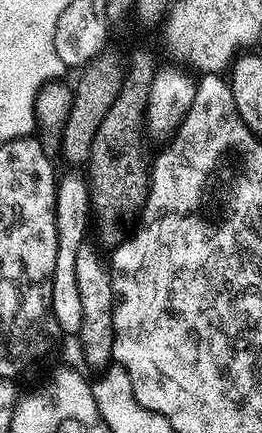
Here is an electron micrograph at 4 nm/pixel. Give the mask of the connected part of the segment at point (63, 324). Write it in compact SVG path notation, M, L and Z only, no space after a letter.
M84 176L64 177L57 182L55 195L55 215L57 216L57 250L55 251L55 271L51 287L51 312L57 320L57 328L62 334L80 334L83 323L83 302L79 299L78 284L75 283L75 255L81 244L87 240L85 227L89 223L91 211L91 190Z

